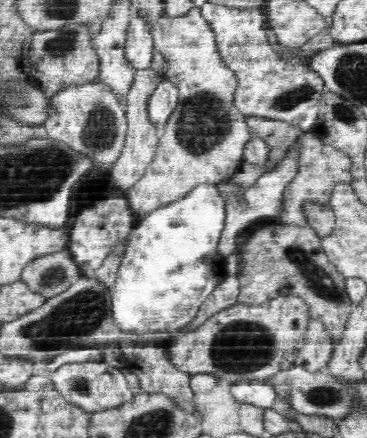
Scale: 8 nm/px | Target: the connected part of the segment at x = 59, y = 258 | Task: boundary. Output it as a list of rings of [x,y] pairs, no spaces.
[[[66,247],[34,258],[24,267],[21,279],[32,289],[50,298],[64,293],[81,273],[81,269]]]

